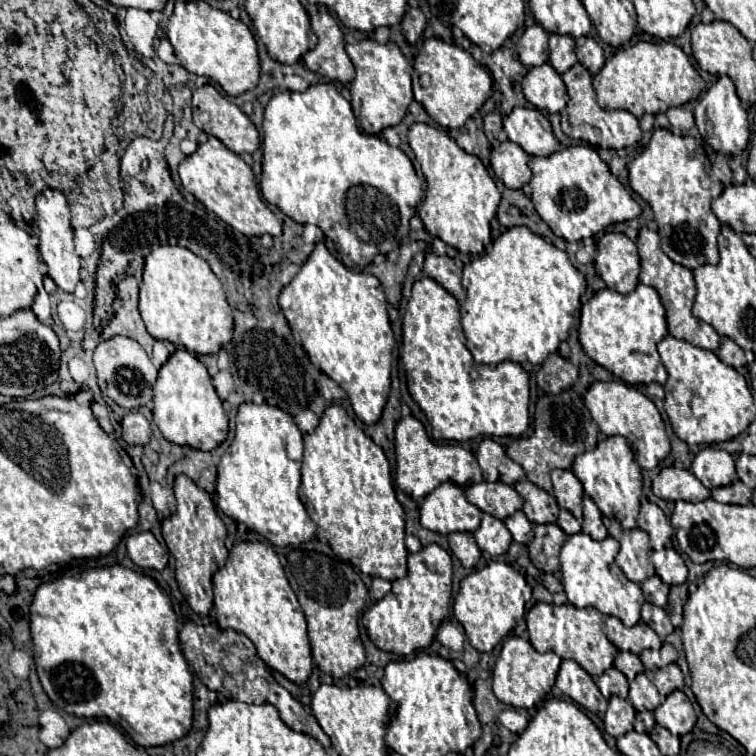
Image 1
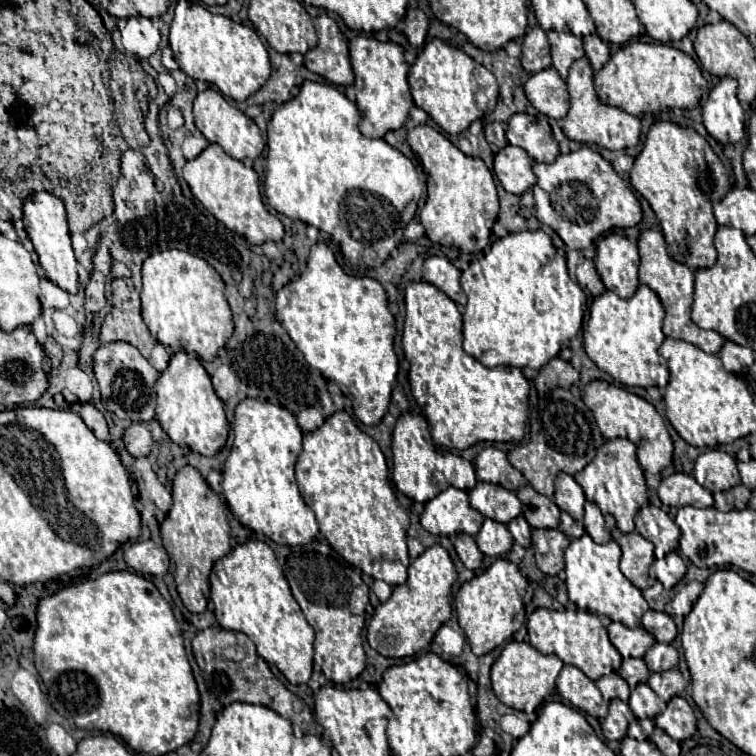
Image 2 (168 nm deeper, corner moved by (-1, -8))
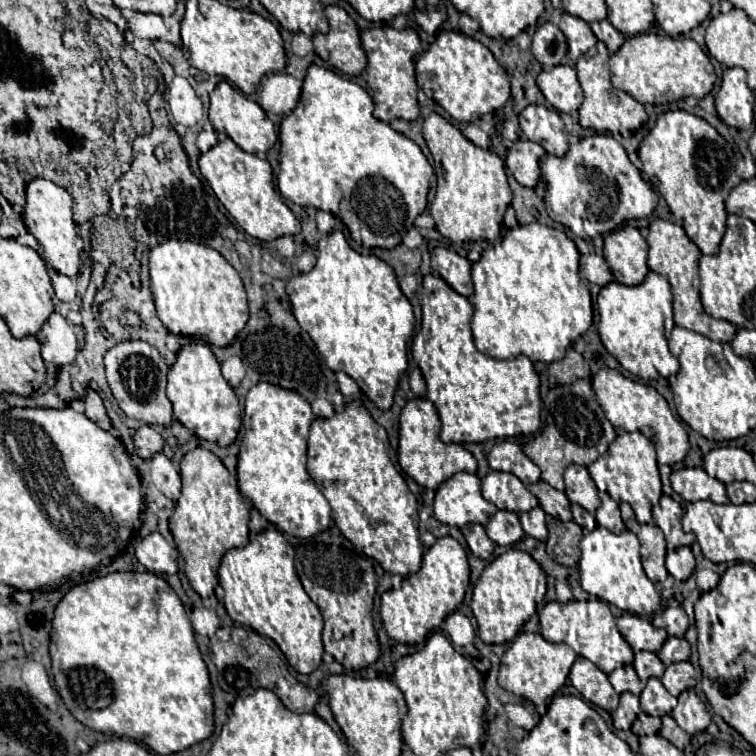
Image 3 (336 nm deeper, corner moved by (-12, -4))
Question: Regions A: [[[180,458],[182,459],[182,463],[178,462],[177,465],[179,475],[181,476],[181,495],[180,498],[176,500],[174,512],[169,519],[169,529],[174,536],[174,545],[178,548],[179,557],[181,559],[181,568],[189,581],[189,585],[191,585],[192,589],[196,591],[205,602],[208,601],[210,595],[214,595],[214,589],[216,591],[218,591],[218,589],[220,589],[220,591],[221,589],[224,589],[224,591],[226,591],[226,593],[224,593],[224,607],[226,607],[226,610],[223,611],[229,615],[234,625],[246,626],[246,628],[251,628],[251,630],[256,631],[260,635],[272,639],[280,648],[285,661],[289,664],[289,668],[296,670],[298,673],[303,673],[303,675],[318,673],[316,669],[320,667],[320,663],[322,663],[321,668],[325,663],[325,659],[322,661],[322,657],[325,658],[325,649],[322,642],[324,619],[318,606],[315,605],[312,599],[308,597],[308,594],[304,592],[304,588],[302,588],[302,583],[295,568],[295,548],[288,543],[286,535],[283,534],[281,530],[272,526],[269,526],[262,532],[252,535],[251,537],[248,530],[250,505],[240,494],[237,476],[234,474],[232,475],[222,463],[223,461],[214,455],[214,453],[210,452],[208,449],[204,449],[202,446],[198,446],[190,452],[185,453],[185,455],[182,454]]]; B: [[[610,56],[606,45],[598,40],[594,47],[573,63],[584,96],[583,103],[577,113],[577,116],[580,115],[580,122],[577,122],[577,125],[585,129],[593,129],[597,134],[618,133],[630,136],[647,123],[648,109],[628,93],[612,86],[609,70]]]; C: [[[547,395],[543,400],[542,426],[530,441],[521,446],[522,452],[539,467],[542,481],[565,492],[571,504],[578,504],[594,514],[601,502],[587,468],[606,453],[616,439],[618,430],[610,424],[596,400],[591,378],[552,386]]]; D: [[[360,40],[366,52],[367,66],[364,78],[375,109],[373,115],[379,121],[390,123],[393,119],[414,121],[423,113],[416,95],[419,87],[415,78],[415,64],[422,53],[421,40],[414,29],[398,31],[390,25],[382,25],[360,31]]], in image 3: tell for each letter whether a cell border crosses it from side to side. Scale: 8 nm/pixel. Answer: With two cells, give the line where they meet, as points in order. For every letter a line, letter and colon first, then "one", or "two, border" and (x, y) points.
A: two, border (250, 536), (248, 542), (243, 546), (230, 548), (223, 555), (217, 569), (218, 588)
B: one
C: two, border (587, 467), (581, 464), (571, 464), (563, 472), (565, 491)
D: one

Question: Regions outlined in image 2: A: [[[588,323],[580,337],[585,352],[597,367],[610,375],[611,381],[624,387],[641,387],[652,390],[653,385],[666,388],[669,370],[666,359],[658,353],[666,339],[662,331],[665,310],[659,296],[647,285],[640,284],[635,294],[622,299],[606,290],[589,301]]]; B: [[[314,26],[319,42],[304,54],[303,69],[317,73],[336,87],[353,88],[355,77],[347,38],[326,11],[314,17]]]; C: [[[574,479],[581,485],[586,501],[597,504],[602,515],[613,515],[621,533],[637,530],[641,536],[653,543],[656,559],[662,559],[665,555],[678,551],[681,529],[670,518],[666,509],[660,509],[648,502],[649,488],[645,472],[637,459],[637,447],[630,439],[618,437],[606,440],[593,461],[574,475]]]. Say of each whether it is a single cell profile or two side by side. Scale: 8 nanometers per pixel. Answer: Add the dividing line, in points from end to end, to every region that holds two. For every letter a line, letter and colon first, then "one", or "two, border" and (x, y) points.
A: one
B: one
C: two, border (647, 502), (636, 513), (633, 521), (636, 529)

